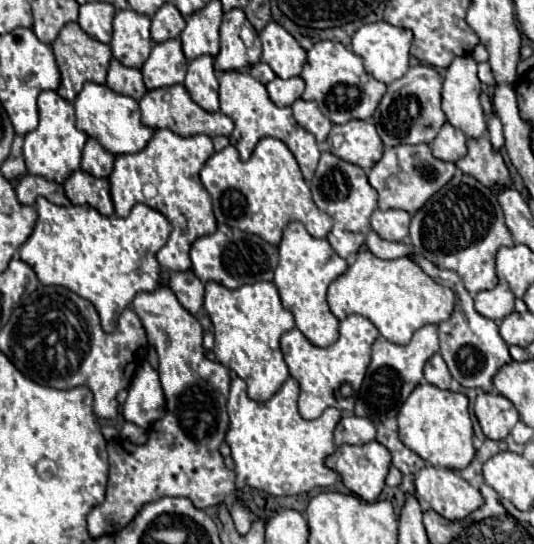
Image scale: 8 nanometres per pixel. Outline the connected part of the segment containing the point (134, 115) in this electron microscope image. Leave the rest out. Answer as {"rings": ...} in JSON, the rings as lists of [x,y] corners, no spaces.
{"rings":[[[87,82],[83,90],[77,94],[73,106],[75,106],[75,116],[77,116],[75,126],[83,130],[87,136],[95,138],[105,150],[109,150],[115,156],[141,152],[153,136],[153,130],[141,124],[139,104],[129,96],[113,92],[105,84]]]}

